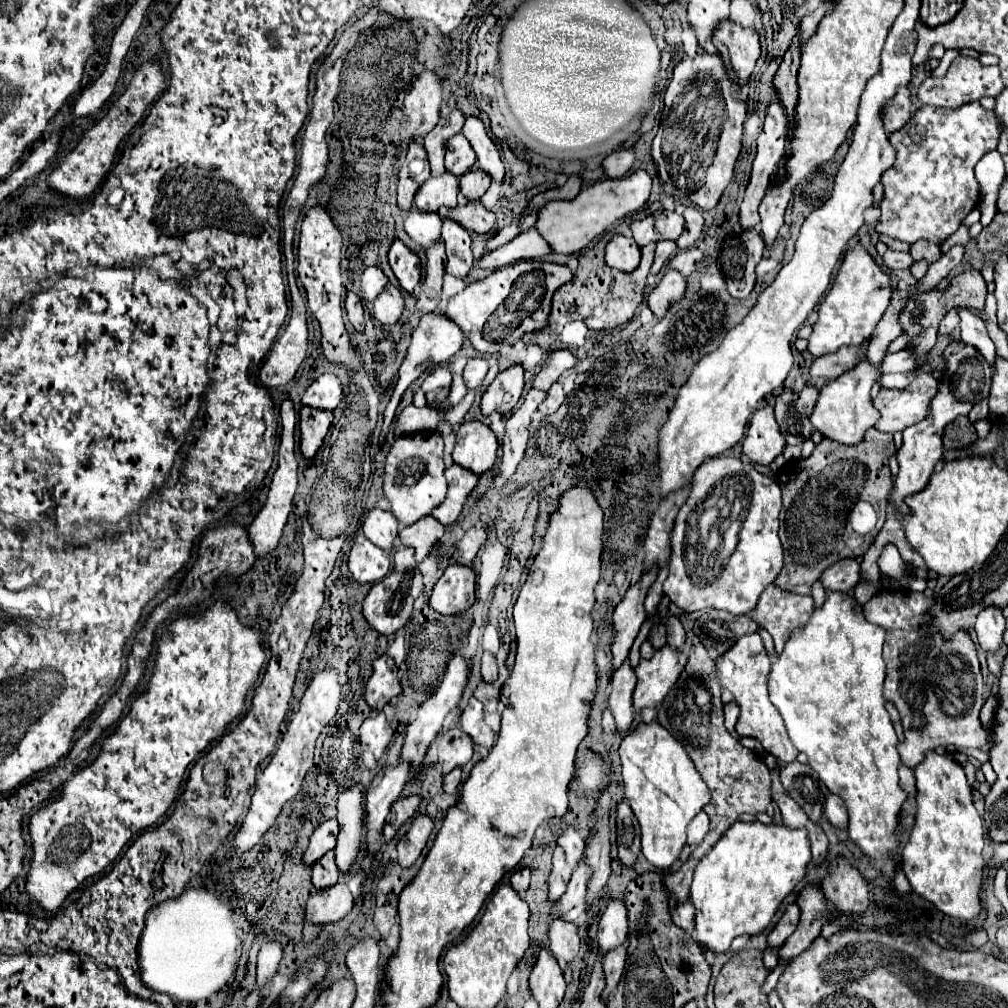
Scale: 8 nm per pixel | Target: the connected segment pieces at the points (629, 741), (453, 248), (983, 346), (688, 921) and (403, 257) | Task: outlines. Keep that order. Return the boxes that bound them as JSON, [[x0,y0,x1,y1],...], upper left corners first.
[[619,721,709,871],[443,221,473,279],[959,309,997,365],[671,903,695,933],[389,239,421,295]]

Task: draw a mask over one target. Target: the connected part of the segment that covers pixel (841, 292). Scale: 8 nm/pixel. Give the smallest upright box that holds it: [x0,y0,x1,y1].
[809,245,891,357]

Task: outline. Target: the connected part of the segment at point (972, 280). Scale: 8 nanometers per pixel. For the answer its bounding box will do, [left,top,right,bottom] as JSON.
[901,269,987,353]

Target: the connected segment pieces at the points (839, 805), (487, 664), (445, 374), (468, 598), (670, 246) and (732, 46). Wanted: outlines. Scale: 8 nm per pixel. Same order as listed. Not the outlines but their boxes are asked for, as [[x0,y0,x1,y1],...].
[[825,793,847,829],[481,653,497,683],[421,367,451,393],[429,565,475,615],[651,241,677,275],[713,19,759,87]]

